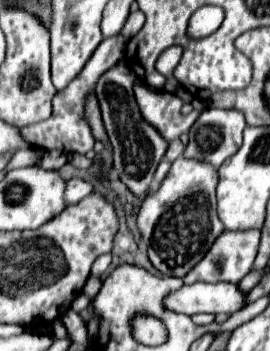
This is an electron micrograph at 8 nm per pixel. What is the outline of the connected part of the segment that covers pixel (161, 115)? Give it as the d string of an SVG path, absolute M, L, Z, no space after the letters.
M138 84L134 86L134 95L142 117L152 126L156 126L166 140L174 140L180 134L188 132L194 120L200 116L200 112L196 110L190 116L184 116L180 112L184 102L166 90Z

